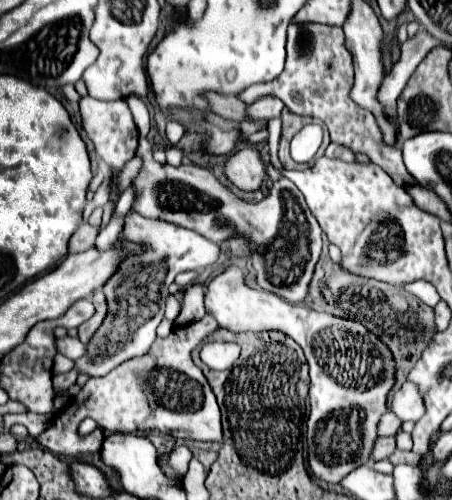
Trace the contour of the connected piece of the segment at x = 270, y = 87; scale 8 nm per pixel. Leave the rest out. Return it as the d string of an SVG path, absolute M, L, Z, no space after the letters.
M290 24L286 52L288 56L284 72L276 80L268 84L252 84L242 94L238 94L238 98L246 104L252 104L264 96L276 96L290 112L322 120L330 130L332 142L366 154L374 164L382 166L396 180L398 186L416 186L416 180L412 180L408 176L408 170L404 168L402 152L396 152L396 148L390 146L386 148L372 112L360 108L350 98L350 90L354 84L354 68L352 54L344 46L342 28L326 24Z

